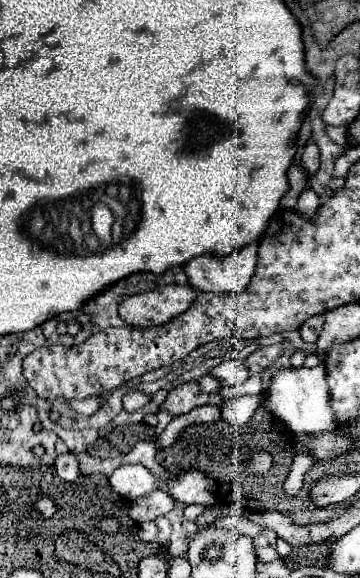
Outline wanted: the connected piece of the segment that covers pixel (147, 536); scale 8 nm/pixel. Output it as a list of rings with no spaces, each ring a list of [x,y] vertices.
[[[144,522],[140,528],[140,538],[144,542],[154,542],[158,536],[158,526],[154,522]]]

